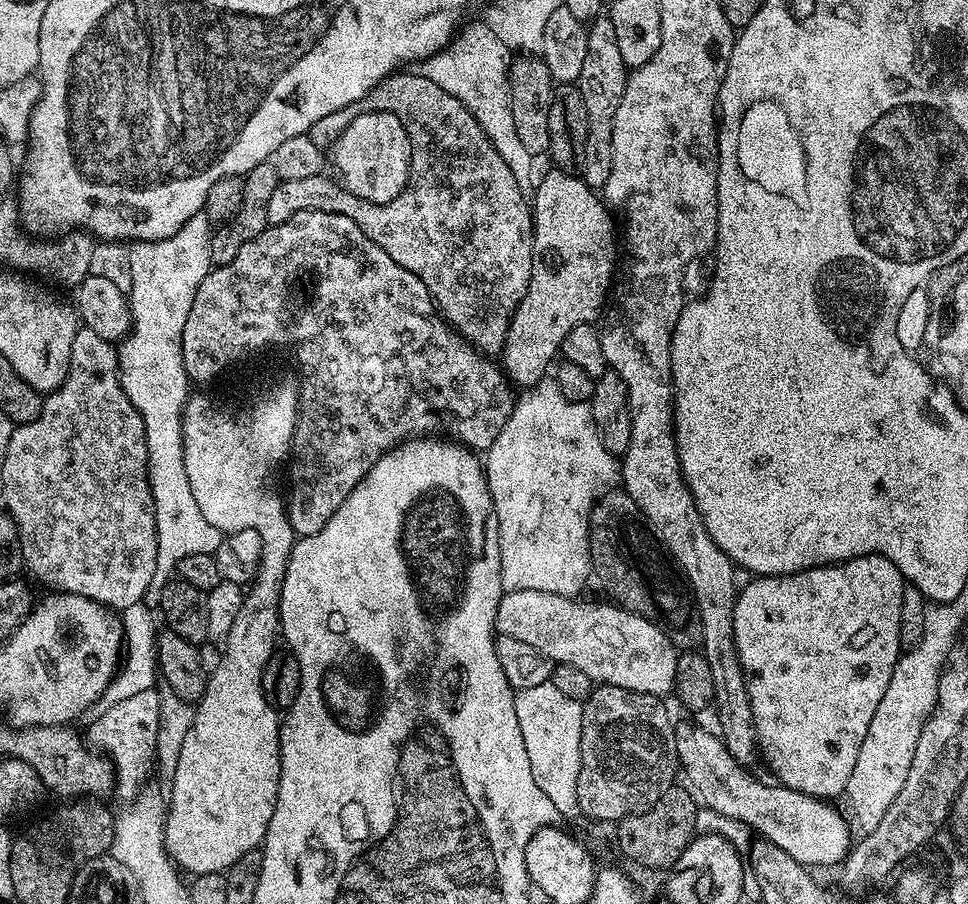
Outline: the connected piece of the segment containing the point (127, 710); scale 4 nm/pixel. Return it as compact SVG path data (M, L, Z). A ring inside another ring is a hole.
M153 687L110 706L110 710L106 710L91 721L93 724L89 726L88 732L86 731L87 739L97 749L105 748L100 750L107 754L116 769L115 795L124 796L125 801L134 799L151 777L148 775L151 772L153 775L158 742L159 709L159 691Z

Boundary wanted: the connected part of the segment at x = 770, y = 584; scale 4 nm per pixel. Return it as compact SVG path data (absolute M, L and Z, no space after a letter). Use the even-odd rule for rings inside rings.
M855 556L842 564L827 564L825 568L811 568L805 572L795 572L789 576L761 576L752 578L748 585L739 589L734 606L734 642L736 657L744 671L744 687L752 699L752 723L756 725L759 755L764 755L768 768L777 776L781 785L796 791L811 794L819 793L819 788L847 789L850 773L854 770L854 762L858 762L858 750L862 750L862 738L866 738L866 730L870 726L870 718L874 718L874 710L878 710L878 702L882 702L882 694L886 694L886 686L890 686L890 678L894 674L894 666L902 655L898 626L902 610L902 594L905 579L885 556Z

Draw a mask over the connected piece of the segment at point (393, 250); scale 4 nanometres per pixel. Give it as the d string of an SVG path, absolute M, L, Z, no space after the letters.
M400 70L387 76L361 100L355 100L342 110L334 110L334 114L326 114L326 118L318 118L312 127L312 132L316 134L339 134L346 131L354 118L363 112L394 113L403 122L412 143L412 170L408 173L408 184L402 194L385 204L371 204L359 200L343 183L331 184L324 174L301 180L282 180L272 188L266 202L266 218L269 225L281 224L307 208L350 218L362 230L362 234L366 234L366 238L382 246L382 250L386 250L386 254L390 254L398 266L410 270L410 274L417 276L428 287L444 319L469 344L485 354L503 353L512 315L530 286L532 210L529 201L520 193L518 182L514 182L514 174L510 174L510 168L506 162L502 162L502 154L494 150L482 126L478 126L474 114L470 114L466 106L454 98L454 94L446 94L442 86L434 86L430 78L415 71L406 71Z

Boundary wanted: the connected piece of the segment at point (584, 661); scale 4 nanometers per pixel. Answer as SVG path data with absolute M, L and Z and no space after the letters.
M542 590L505 592L498 606L496 630L499 635L518 638L518 642L527 642L556 664L578 666L578 670L583 670L597 685L622 686L626 690L667 697L667 692L669 695L676 683L677 648L668 641L666 634L662 634L662 630L646 622L646 618L627 612L615 603L607 603L583 604L580 598L559 596Z

